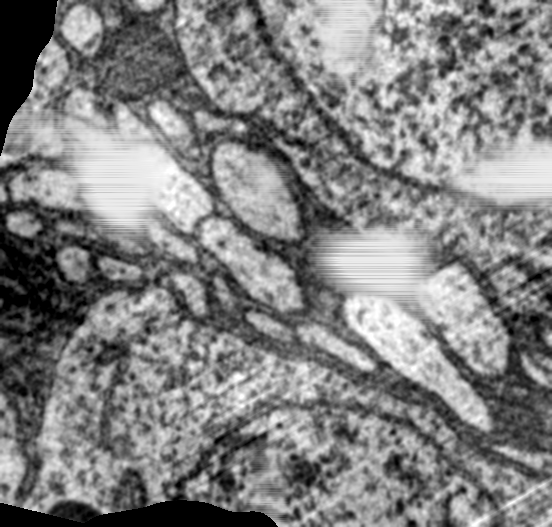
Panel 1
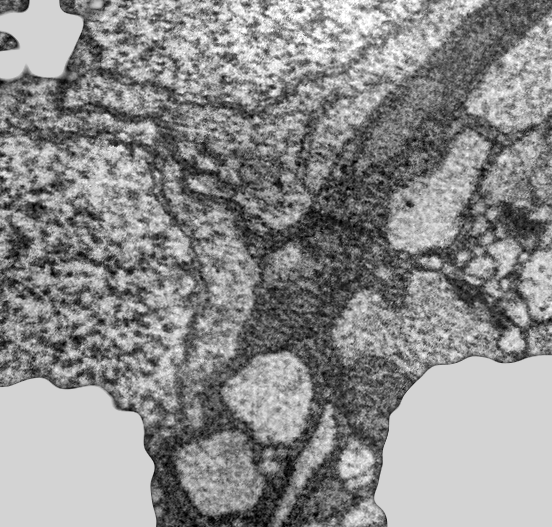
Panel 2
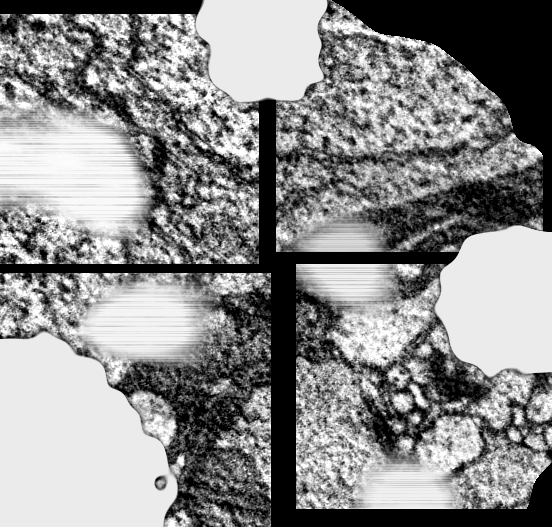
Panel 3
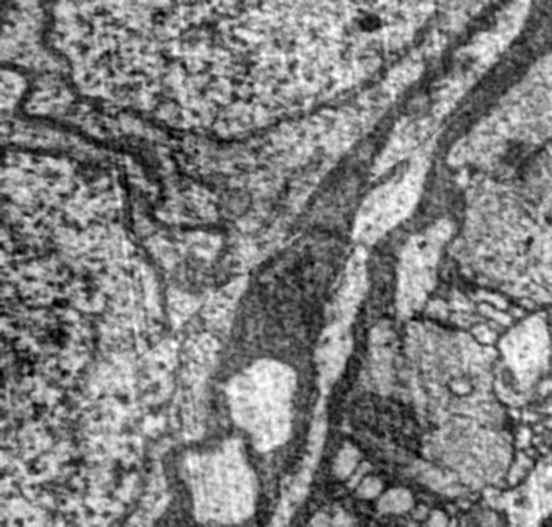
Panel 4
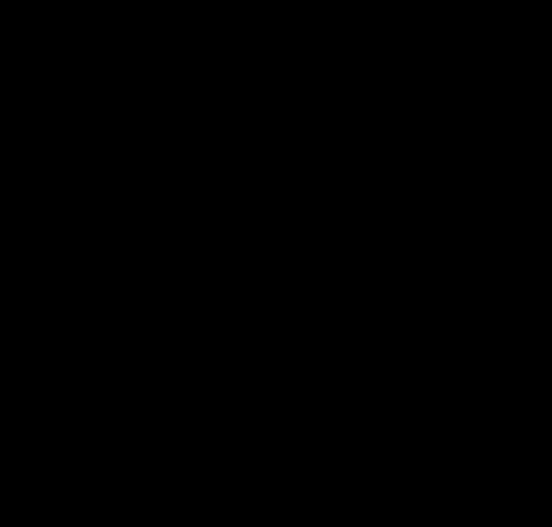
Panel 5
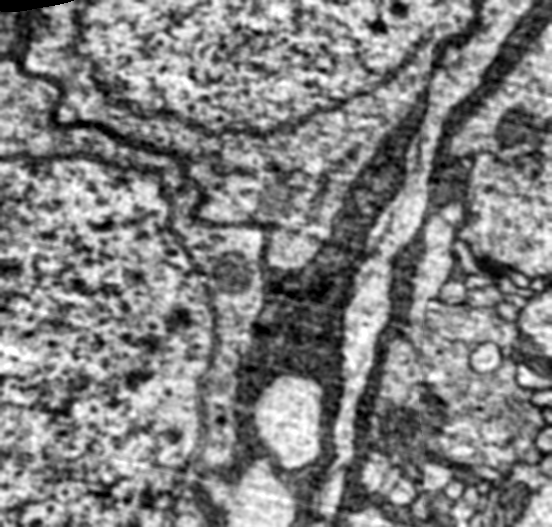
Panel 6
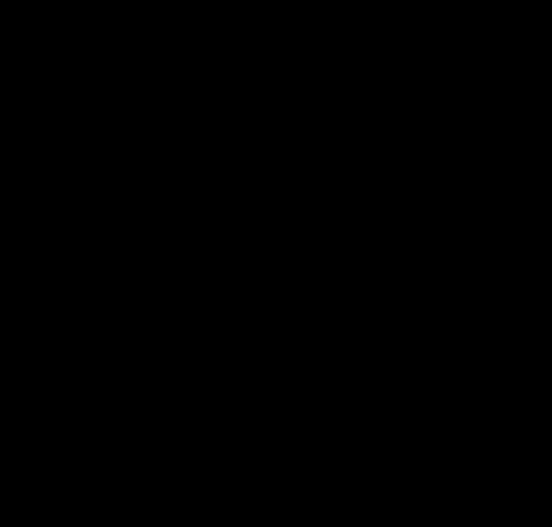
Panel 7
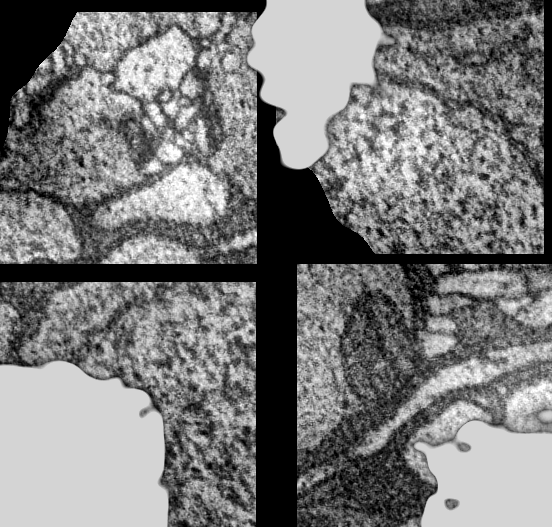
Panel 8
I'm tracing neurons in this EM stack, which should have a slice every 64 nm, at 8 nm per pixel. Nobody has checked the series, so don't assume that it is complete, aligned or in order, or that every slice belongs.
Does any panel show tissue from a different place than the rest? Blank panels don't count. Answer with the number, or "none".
1

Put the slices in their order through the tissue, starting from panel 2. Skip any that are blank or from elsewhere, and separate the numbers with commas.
2, 3, 8, 4, 6

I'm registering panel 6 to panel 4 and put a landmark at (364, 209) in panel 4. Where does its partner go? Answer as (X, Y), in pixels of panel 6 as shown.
(371, 221)

